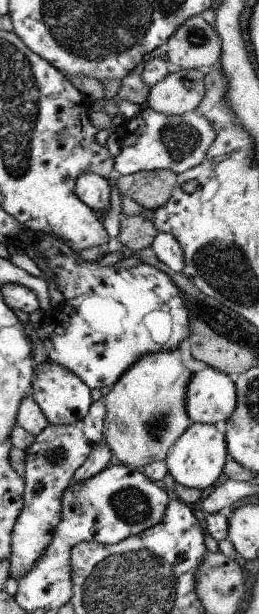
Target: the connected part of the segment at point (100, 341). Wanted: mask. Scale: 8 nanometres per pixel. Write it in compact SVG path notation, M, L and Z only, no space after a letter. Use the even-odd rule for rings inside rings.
M38 232L35 245L39 253L46 260L48 267L54 274L54 283L62 286L65 292L66 307L74 316L72 325L62 323L62 333L58 329L38 329L37 337L44 345L47 359L70 369L86 385L92 389L105 392L111 388L122 374L134 365L140 357L162 351L176 351L180 343L190 337L190 315L178 285L174 285L172 277L158 268L141 263L126 269L113 264L102 266L99 260L94 262L82 261L62 237L54 233Z

